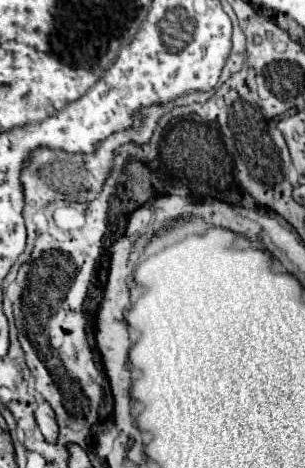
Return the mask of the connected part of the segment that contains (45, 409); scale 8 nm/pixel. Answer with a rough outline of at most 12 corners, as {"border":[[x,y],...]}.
{"border":[[48,403],[36,409],[36,423],[48,443],[58,441],[58,425]]}

